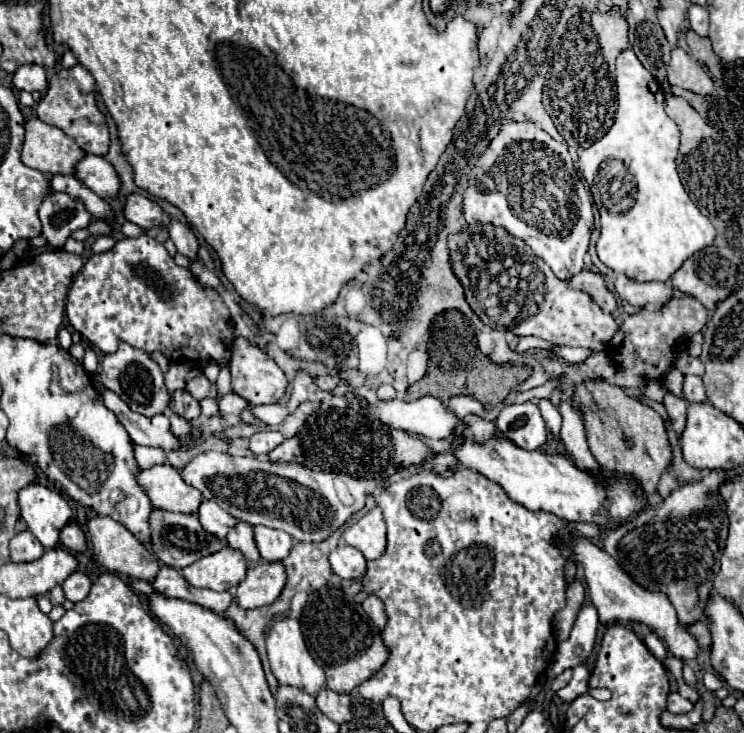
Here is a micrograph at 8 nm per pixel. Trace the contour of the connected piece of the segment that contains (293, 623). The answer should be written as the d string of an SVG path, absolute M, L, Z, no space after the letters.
M285 617L285 619L275 619L269 627L267 633L267 657L269 657L269 665L273 675L277 677L279 683L283 685L293 685L293 687L301 687L311 695L317 695L317 691L325 685L325 673L323 669L313 661L311 653L307 651L299 621L295 617Z

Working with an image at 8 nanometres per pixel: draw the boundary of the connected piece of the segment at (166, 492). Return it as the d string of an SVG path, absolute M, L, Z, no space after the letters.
M155 465L139 473L139 485L149 495L151 505L173 513L197 513L203 495L187 485L171 465Z

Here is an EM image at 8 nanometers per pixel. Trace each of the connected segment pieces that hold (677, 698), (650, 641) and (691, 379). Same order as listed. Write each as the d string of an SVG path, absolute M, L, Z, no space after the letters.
M671 693L667 697L667 711L671 711L671 713L689 713L689 711L693 711L693 703L689 699L681 697L679 693Z
M655 633L649 634L643 639L643 643L649 647L649 651L657 657L660 661L665 659L665 645L661 643L661 640L657 637Z
M685 375L685 381L683 381L683 393L685 393L685 397L687 397L689 403L703 403L703 401L707 401L707 395L705 395L701 377Z

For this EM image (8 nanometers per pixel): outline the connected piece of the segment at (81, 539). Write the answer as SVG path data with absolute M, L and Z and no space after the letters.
M69 523L67 527L61 529L61 543L67 551L79 555L79 553L85 553L87 551L87 541L85 541L85 533L75 525L75 523Z

